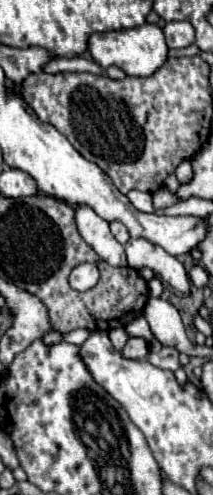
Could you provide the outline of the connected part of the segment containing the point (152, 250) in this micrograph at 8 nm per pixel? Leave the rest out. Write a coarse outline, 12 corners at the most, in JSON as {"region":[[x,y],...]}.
{"region":[[142,237],[125,245],[128,265],[150,267],[170,287],[190,295],[184,265]]}

